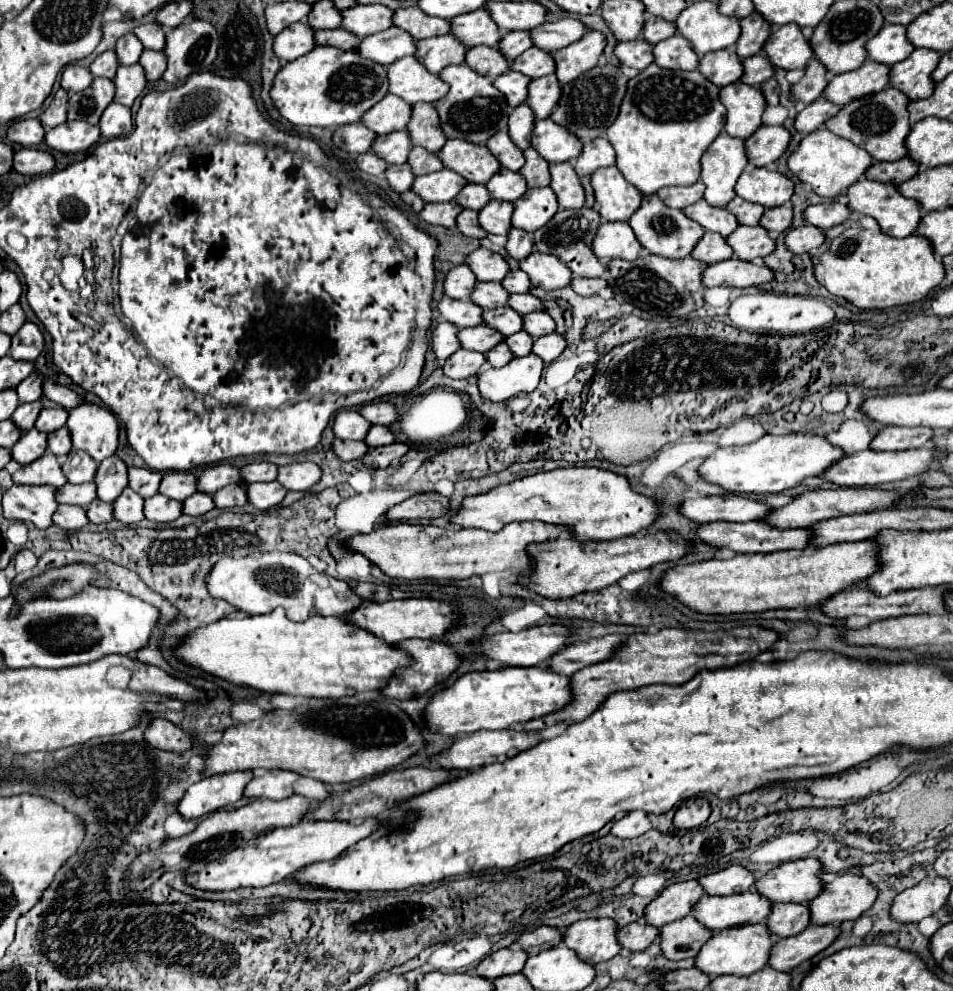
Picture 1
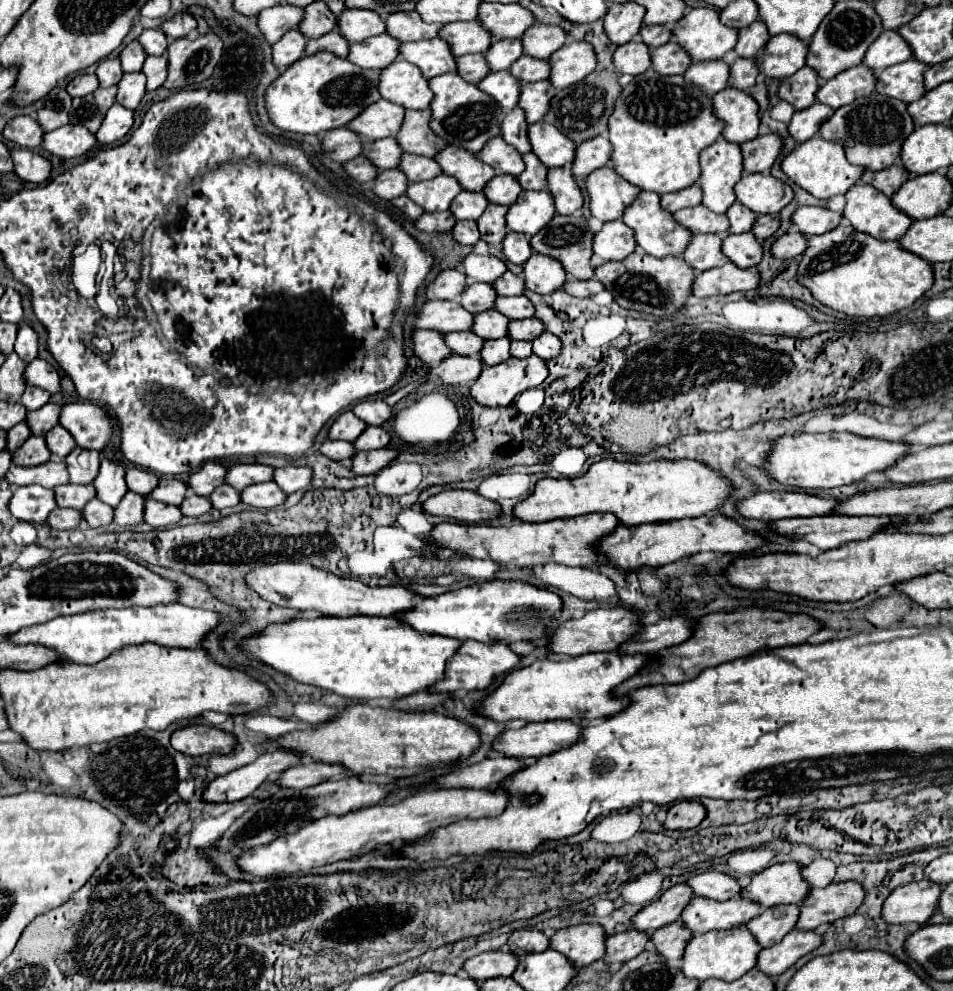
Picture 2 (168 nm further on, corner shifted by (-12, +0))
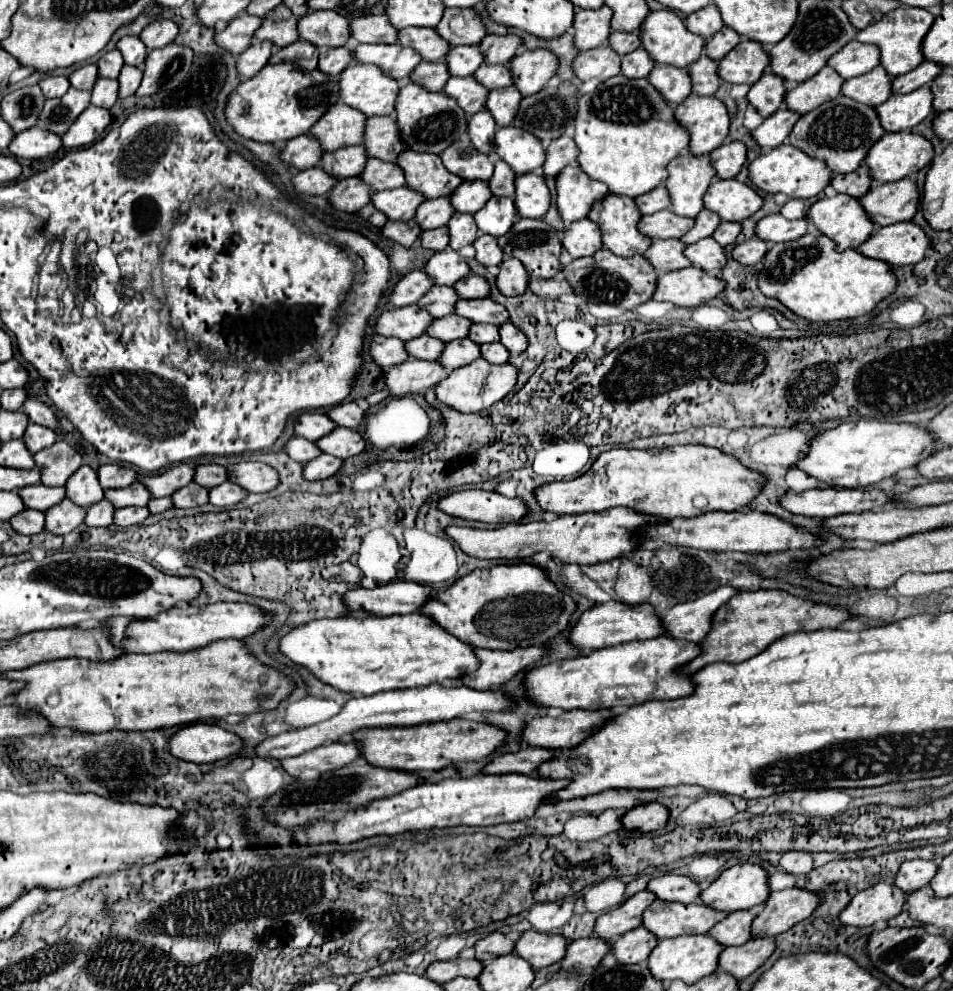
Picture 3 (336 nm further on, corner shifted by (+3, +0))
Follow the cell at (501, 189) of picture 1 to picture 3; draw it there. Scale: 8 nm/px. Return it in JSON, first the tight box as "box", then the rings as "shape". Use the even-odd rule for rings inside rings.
{"box":[451,182,491,214],"shape":[[[461,182],[451,194],[451,206],[461,214],[475,214],[491,198],[487,182]]]}

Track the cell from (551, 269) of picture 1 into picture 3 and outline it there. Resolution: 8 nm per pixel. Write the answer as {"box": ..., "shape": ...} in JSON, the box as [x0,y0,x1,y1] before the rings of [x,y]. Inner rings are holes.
{"box":[495,258,529,296],"shape":[[[503,258],[495,280],[497,290],[503,296],[519,296],[527,290],[527,284],[529,284],[529,274],[525,266],[517,258],[507,258],[507,260]]]}

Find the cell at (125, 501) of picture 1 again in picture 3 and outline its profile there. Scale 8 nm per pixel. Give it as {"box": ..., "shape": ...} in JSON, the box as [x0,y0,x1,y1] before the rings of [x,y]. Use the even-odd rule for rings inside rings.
{"box":[85,502,113,526],"shape":[[[97,502],[93,506],[89,506],[85,512],[85,524],[87,526],[111,526],[113,524],[113,506],[111,502]]]}

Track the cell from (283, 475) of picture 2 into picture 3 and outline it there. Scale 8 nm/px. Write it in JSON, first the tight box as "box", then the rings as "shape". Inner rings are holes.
{"box":[229,460,279,492],"shape":[[[243,460],[229,468],[229,482],[241,486],[247,492],[269,492],[279,484],[277,472],[263,462]]]}

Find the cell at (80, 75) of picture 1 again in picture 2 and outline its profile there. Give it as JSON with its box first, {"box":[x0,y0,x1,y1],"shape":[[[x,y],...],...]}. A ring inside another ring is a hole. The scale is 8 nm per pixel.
{"box":[68,74,100,96],"shape":[[[78,74],[68,86],[68,94],[70,96],[84,96],[84,94],[92,94],[92,90],[96,90],[100,86],[96,74]]]}

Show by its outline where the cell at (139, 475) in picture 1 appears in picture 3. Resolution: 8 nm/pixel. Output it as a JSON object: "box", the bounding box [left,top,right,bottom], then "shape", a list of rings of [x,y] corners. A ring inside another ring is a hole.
{"box":[97,462,135,488],"shape":[[[109,462],[97,468],[97,476],[103,488],[125,488],[135,482],[135,470],[129,464]]]}

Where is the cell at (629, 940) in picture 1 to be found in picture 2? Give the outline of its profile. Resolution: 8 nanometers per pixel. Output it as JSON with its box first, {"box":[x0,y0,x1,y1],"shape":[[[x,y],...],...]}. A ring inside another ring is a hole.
{"box":[604,928,650,964],"shape":[[[630,928],[626,932],[614,934],[606,938],[606,956],[604,960],[608,964],[616,964],[616,962],[628,962],[632,958],[636,958],[640,952],[644,952],[646,944],[648,944],[650,934],[648,932],[640,932],[636,928]]]}

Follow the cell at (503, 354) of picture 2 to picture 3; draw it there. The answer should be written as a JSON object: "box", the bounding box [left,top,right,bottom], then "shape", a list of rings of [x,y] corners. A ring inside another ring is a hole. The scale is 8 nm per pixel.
{"box":[437,338,481,370],"shape":[[[463,338],[457,342],[445,344],[445,350],[441,352],[441,358],[437,358],[437,362],[441,362],[447,370],[455,370],[477,358],[481,358],[479,346],[475,342],[471,342],[469,338]]]}

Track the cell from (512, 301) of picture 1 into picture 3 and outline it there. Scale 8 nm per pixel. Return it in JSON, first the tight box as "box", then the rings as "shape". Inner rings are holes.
{"box":[453,298,509,326],"shape":[[[489,298],[457,300],[457,306],[453,312],[457,312],[457,316],[471,320],[473,324],[495,324],[495,326],[499,326],[501,322],[509,320],[507,310]]]}

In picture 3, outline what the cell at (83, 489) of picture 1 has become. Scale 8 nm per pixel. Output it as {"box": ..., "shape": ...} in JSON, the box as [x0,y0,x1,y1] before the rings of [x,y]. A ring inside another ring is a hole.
{"box":[17,484,65,510],"shape":[[[33,484],[33,486],[25,486],[17,492],[21,496],[21,500],[25,502],[27,508],[31,510],[47,510],[51,506],[55,506],[57,502],[61,502],[65,498],[65,490],[59,488],[47,488],[43,484]]]}

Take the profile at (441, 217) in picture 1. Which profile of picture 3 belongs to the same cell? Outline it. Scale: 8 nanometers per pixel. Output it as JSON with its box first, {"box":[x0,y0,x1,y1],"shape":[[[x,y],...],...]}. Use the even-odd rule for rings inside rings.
{"box":[381,220,421,248],"shape":[[[409,220],[409,222],[387,222],[383,228],[381,228],[381,234],[405,248],[413,246],[417,240],[419,240],[419,234],[421,234],[421,228],[417,226],[415,220]]]}

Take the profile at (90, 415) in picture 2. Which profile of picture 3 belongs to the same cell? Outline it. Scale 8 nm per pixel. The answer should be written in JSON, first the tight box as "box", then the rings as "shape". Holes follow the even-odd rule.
{"box":[21,398,57,428],"shape":[[[27,398],[21,410],[27,414],[29,422],[35,422],[35,424],[41,424],[41,426],[47,426],[47,428],[57,428],[55,414],[47,404],[43,404],[35,398]]]}

